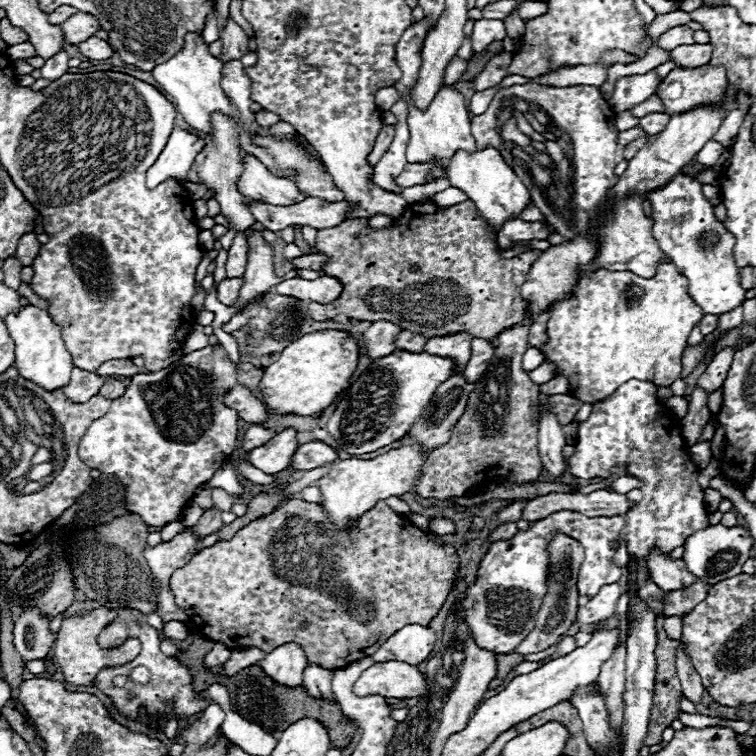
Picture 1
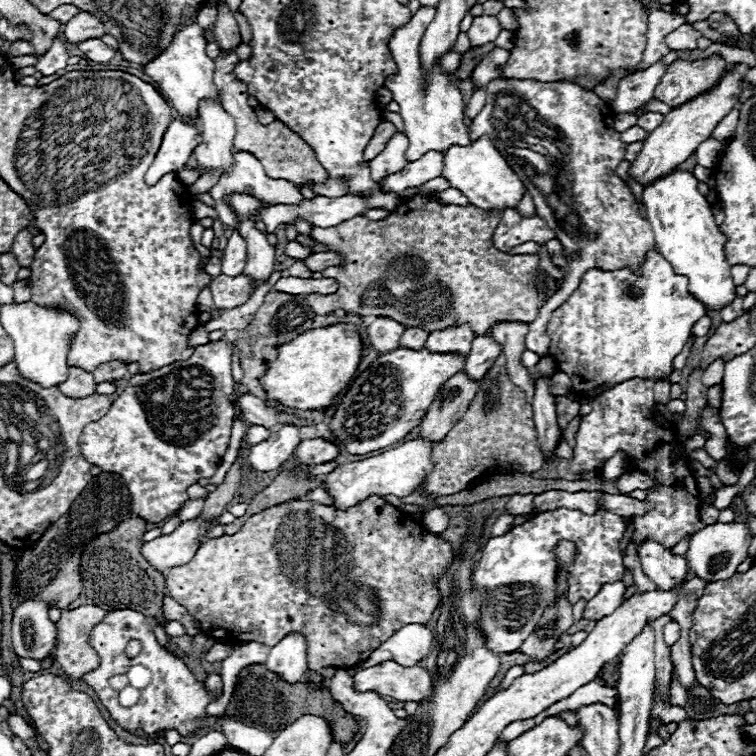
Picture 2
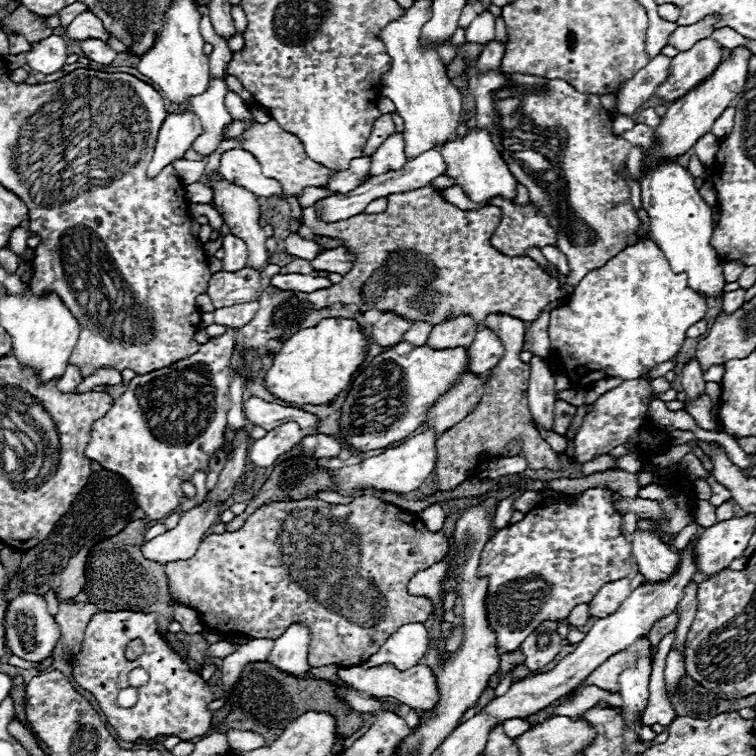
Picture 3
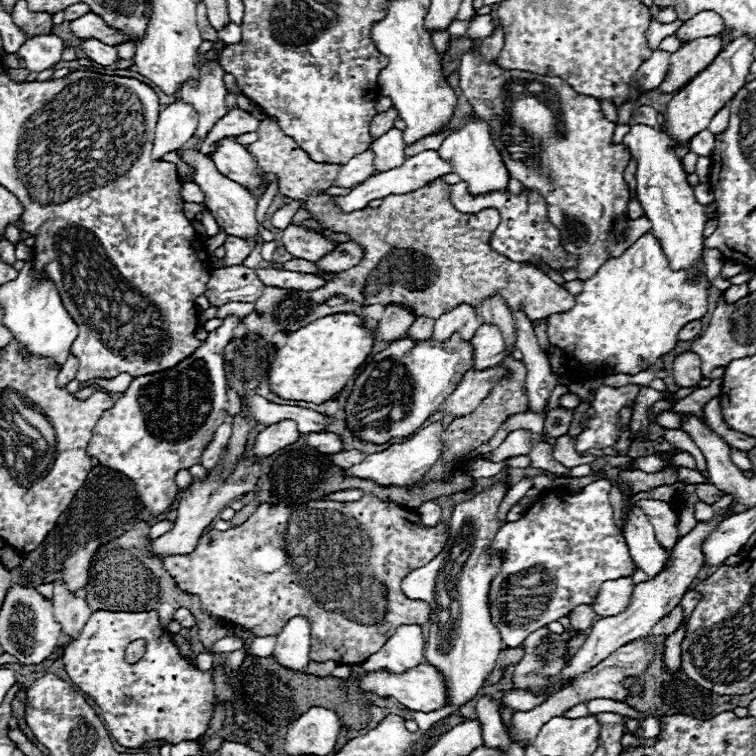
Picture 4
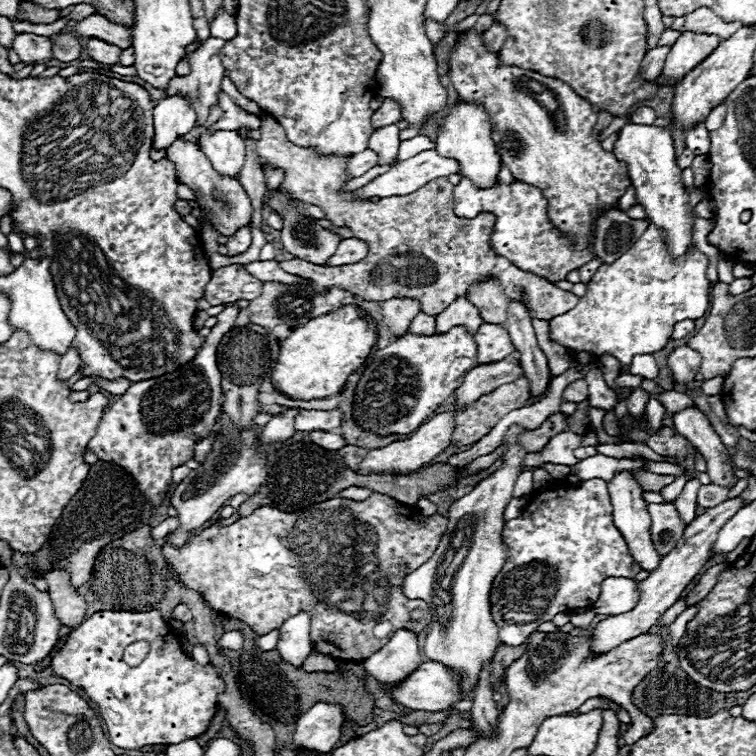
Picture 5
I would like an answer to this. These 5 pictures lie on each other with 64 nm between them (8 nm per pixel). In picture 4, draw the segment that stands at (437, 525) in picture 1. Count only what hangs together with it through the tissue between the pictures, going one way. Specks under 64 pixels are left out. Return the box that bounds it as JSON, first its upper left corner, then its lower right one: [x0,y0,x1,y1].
[418,502,442,526]

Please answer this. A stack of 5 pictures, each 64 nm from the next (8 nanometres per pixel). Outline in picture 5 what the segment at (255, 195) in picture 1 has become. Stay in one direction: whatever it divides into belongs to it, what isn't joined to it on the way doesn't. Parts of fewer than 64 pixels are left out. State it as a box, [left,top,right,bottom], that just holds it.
[198,132,246,178]

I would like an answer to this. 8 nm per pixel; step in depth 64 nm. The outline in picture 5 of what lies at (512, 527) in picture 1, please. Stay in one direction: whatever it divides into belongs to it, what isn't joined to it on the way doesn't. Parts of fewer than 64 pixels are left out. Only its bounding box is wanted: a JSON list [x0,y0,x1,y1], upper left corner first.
[512,472,532,498]

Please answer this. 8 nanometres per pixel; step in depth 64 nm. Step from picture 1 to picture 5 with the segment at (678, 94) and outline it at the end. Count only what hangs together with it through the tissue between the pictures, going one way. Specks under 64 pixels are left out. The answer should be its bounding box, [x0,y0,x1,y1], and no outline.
[664,32,718,86]

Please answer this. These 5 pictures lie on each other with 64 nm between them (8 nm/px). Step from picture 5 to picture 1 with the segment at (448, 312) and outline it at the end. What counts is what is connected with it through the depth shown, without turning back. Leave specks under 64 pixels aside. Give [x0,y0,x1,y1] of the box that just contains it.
[424,334,472,374]

